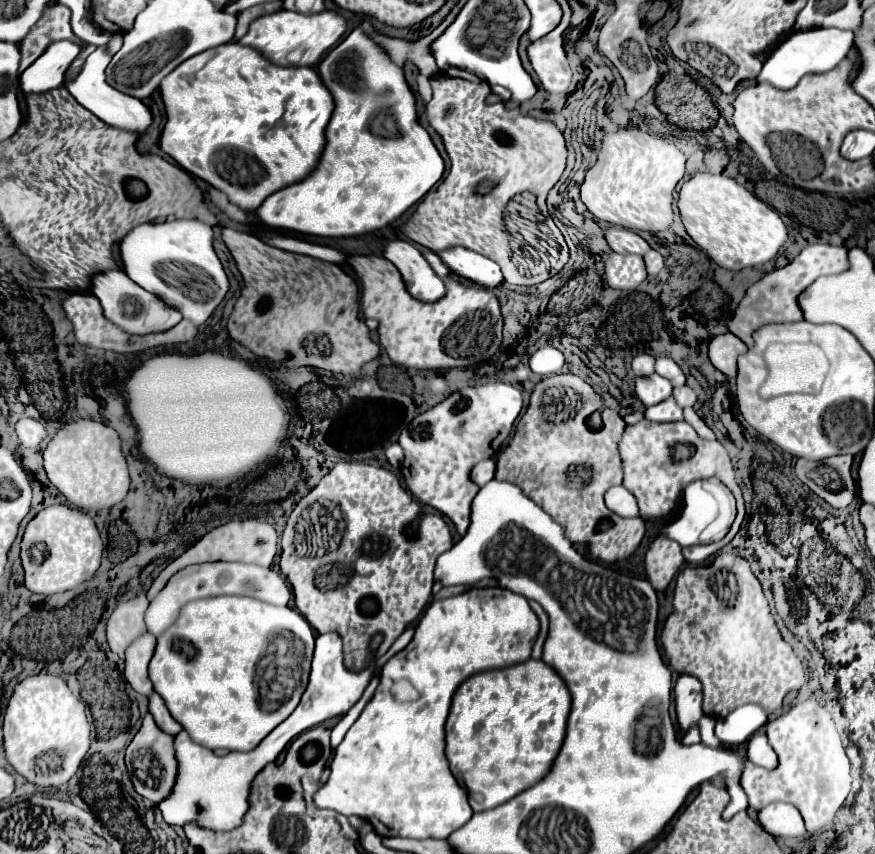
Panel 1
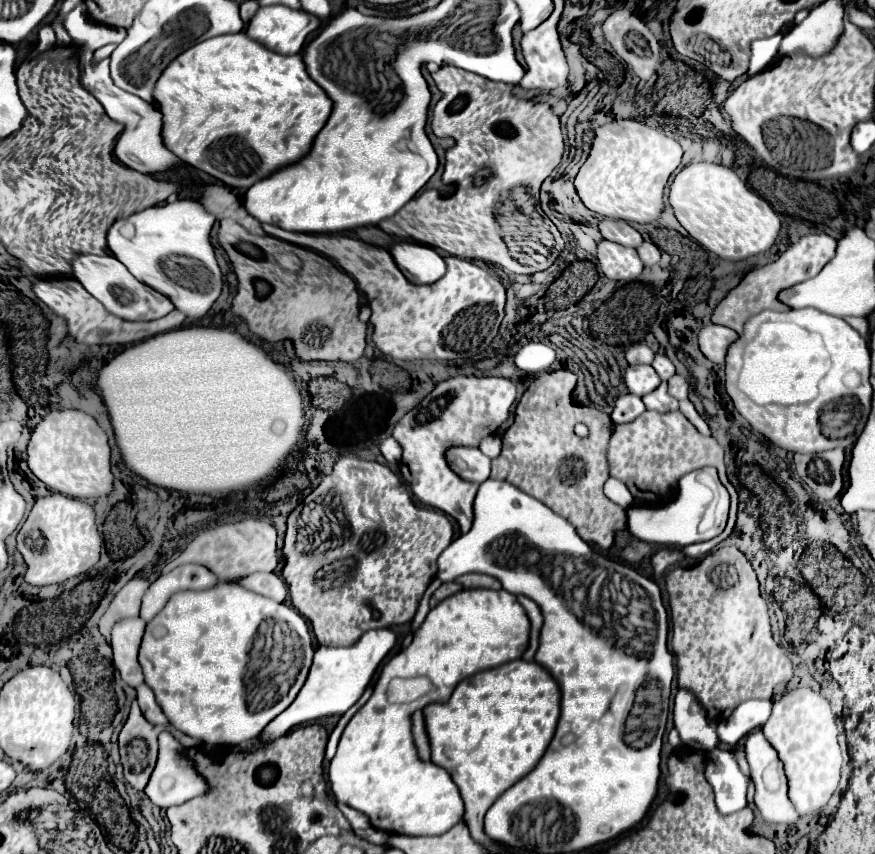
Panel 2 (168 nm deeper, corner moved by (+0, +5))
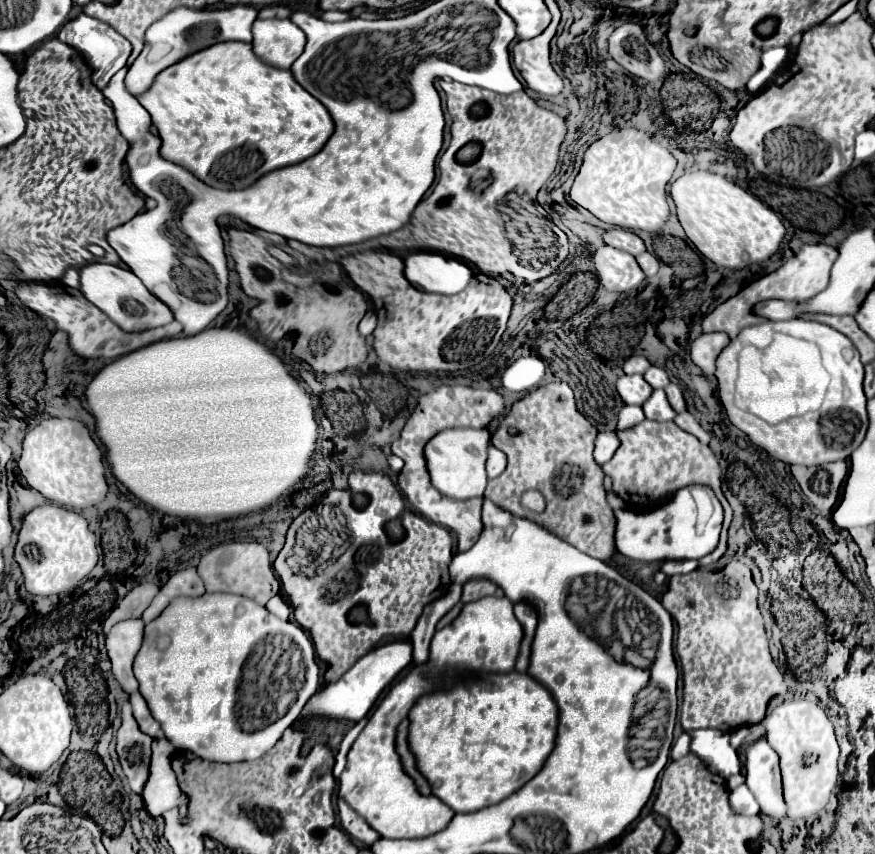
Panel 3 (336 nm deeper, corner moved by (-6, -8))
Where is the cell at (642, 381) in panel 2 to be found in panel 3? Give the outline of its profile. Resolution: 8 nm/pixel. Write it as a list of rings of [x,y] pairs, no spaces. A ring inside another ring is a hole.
[[[622,375],[616,379],[616,391],[626,405],[642,405],[650,397],[652,387],[642,375]]]

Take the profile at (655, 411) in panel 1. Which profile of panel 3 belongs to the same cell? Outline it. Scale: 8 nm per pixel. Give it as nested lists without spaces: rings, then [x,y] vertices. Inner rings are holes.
[[[654,389],[650,399],[644,401],[642,409],[646,419],[654,419],[654,421],[672,421],[676,415],[676,411],[670,407],[662,389]]]

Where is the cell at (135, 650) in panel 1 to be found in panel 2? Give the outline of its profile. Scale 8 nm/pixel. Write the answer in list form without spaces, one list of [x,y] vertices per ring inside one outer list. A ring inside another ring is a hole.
[[[128,618],[112,628],[114,666],[118,668],[122,680],[132,688],[138,688],[144,682],[144,674],[138,664],[138,650],[144,628],[146,622],[142,618]]]

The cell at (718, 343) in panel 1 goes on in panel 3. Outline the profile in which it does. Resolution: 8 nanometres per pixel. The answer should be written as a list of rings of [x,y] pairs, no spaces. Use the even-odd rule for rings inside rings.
[[[704,333],[704,335],[700,335],[698,339],[694,339],[694,341],[690,343],[690,359],[692,359],[692,363],[694,363],[696,367],[702,369],[702,373],[704,373],[704,377],[706,377],[708,381],[714,381],[714,361],[716,361],[716,357],[720,355],[720,351],[722,351],[728,343],[730,343],[730,337],[726,337],[726,333]]]

